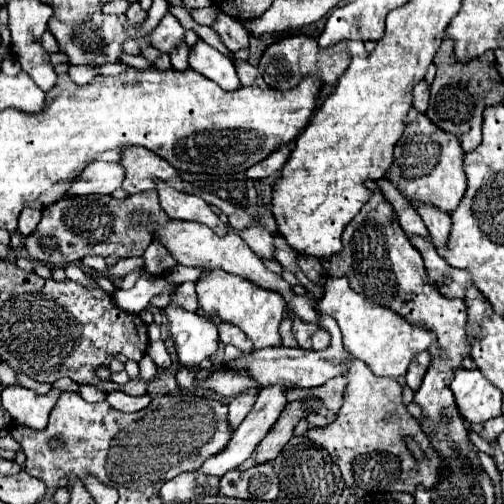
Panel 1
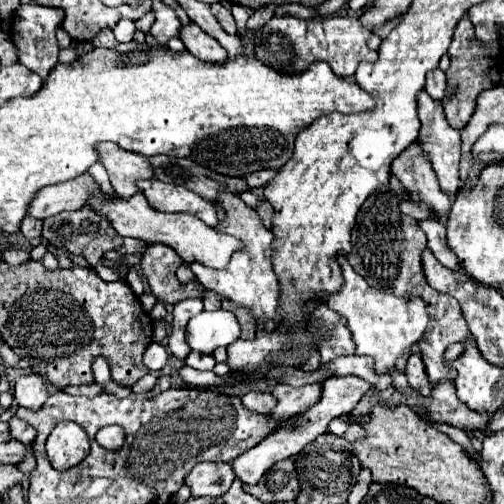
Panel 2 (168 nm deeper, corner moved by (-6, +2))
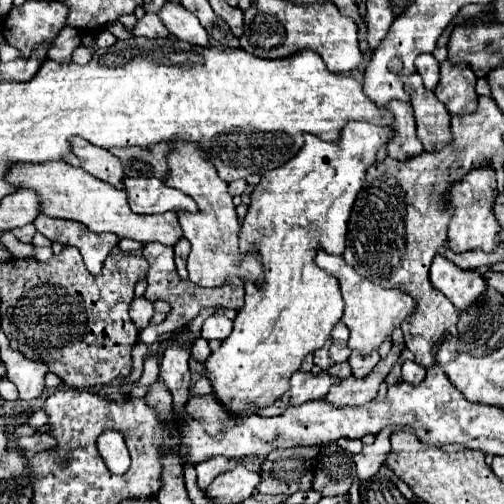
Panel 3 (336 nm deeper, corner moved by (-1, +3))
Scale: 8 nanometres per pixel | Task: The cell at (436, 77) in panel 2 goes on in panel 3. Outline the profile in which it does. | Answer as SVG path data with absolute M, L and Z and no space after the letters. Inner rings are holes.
M422 54L416 58L416 70L424 80L424 86L428 90L434 90L440 78L440 68L438 68L438 60L432 54Z

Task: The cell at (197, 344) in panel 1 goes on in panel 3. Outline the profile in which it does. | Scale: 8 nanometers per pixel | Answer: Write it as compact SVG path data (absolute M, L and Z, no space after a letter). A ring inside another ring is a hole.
M212 314L202 324L202 338L206 338L206 340L224 340L230 334L232 326L234 326L234 322L228 320L226 316Z

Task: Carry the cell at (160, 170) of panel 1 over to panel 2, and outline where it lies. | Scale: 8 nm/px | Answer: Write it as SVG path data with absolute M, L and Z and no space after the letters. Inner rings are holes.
M97 143L97 145L95 145L95 151L99 153L99 163L107 169L109 179L111 179L111 185L113 185L115 193L117 193L121 199L129 199L131 195L135 195L135 193L139 191L137 185L135 185L137 179L151 179L151 177L153 177L151 165L149 165L147 157L143 157L143 155L137 155L137 153L119 149L115 143Z

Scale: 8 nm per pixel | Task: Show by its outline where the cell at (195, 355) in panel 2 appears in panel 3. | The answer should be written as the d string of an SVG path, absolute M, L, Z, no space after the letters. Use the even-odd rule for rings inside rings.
M196 338L194 344L192 344L192 358L196 358L200 364L204 364L208 356L210 356L208 342L204 338Z

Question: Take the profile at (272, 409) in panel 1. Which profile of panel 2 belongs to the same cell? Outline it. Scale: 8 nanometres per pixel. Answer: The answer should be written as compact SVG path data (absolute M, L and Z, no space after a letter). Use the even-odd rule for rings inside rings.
M279 383L273 389L273 395L279 399L279 403L271 411L271 419L283 421L301 415L321 399L321 389L323 389L321 383L311 383L303 387L291 387L287 383Z

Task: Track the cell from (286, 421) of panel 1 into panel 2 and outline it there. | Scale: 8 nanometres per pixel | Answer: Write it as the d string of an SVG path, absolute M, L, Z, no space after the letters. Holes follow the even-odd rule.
M331 377L323 383L323 397L317 405L313 405L307 413L295 417L297 423L289 429L279 429L275 433L271 433L269 437L265 437L259 445L247 449L243 455L239 455L235 461L233 461L233 471L235 475L241 479L241 483L245 485L255 485L259 483L259 479L263 477L263 473L275 465L277 461L283 461L283 459L289 459L291 455L297 455L299 451L303 451L303 447L307 443L311 443L317 435L321 433L327 433L327 427L329 427L329 421L335 419L335 417L341 417L341 415L349 415L355 405L361 401L361 397L371 389L371 385L359 377Z

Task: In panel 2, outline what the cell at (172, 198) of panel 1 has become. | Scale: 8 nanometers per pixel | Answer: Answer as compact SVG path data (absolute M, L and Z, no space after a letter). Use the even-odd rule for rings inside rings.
M145 179L145 181L139 181L139 189L143 191L143 195L151 203L151 207L155 207L157 211L189 213L189 215L193 213L203 223L207 223L211 227L217 225L215 207L183 185L163 183L163 181L157 181L157 179Z

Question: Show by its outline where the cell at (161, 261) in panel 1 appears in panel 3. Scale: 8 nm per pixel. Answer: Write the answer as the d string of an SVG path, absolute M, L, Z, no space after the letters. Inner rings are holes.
M150 242L144 246L142 250L142 256L148 260L150 264L150 270L148 270L148 288L146 288L146 298L150 302L156 302L156 300L164 300L172 306L170 314L166 316L166 320L158 326L148 326L144 332L140 332L140 340L144 344L154 344L162 334L174 330L174 326L182 326L182 322L190 324L202 310L206 308L216 308L216 306L224 306L224 308L234 308L234 310L240 310L244 306L244 282L240 278L234 278L234 282L228 282L226 286L222 288L200 288L196 284L190 284L188 280L182 280L178 274L176 274L176 268L174 268L174 250L170 246L164 246L160 242Z

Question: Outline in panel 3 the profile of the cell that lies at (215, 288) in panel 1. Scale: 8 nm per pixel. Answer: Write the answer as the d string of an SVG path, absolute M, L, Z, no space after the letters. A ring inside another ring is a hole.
M172 142L172 146L174 150L168 158L170 174L166 178L166 184L182 190L198 204L198 214L178 212L184 238L188 238L188 242L192 244L192 252L188 256L190 280L198 286L224 286L228 278L236 276L244 282L262 286L264 266L260 262L260 256L256 252L244 254L238 250L238 234L242 226L232 196L228 194L228 184L218 176L214 166L210 166L210 162L206 162L206 158L198 154L198 146L190 146L186 142Z

